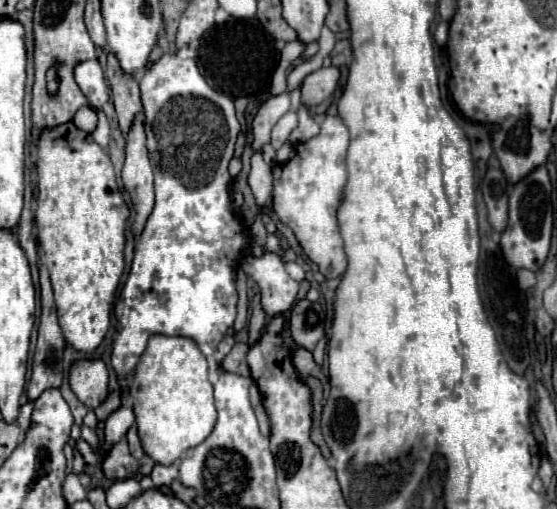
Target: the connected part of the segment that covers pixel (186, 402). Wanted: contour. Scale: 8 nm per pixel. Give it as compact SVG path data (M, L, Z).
M149 337L149 345L129 381L129 397L143 449L161 465L175 463L187 449L205 441L217 421L207 359L189 337Z

